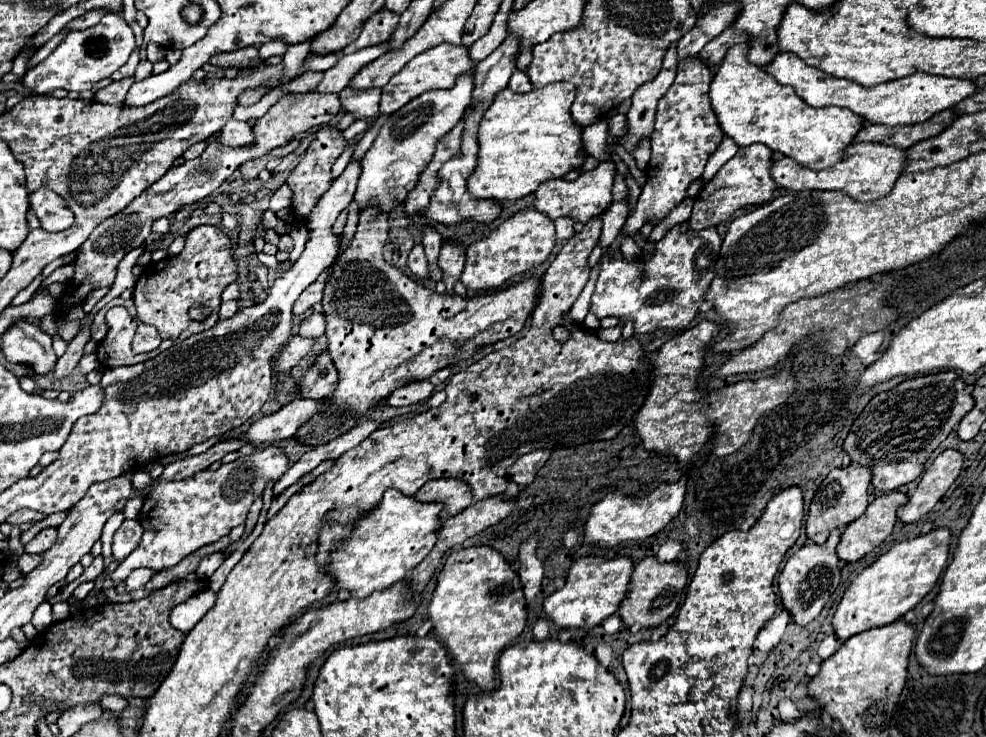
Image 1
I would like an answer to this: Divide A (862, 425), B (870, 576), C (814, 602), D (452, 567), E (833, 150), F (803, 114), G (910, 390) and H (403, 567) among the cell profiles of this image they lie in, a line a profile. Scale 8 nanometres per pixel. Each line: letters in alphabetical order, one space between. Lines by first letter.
A G
B
C
D
E F
H

